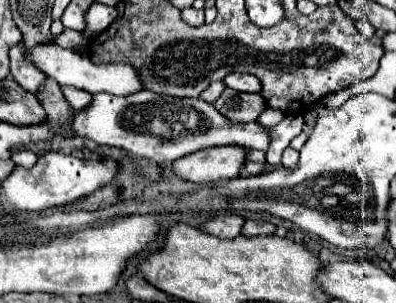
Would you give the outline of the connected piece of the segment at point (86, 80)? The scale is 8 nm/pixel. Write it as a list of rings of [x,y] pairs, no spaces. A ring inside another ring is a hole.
[[[53,42],[25,48],[25,60],[29,64],[33,64],[37,70],[41,70],[45,76],[57,80],[61,86],[63,84],[75,86],[75,88],[87,90],[91,94],[97,90],[107,90],[109,94],[121,96],[121,94],[133,94],[135,90],[141,90],[141,82],[139,82],[139,76],[135,74],[133,66],[127,66],[127,64],[103,64],[103,66],[99,66],[99,64],[93,64],[89,58],[79,56],[77,52],[61,48]]]

